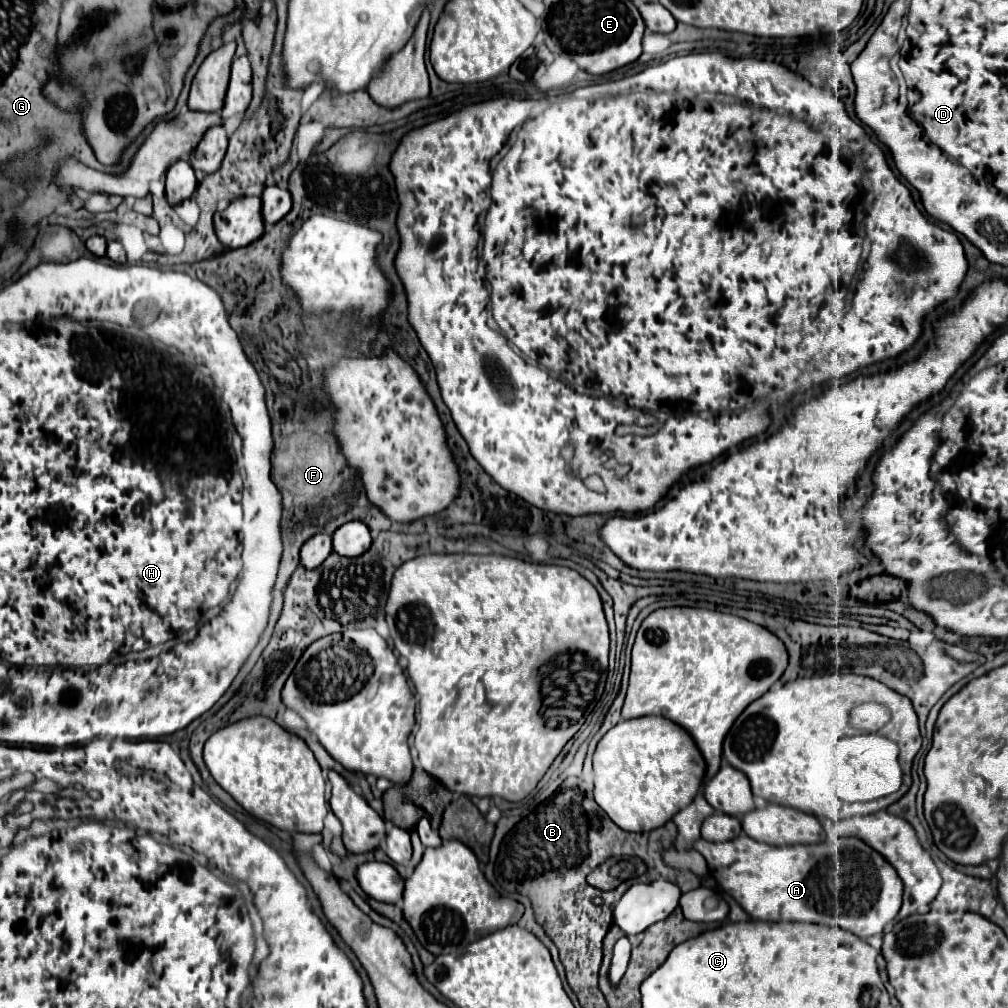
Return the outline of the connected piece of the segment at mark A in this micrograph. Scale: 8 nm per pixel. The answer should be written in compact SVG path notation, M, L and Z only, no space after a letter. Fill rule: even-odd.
M741 834L729 842L701 840L697 842L695 850L705 856L709 870L713 878L721 884L721 888L731 894L741 904L741 908L755 920L827 924L853 932L859 938L867 938L883 932L885 924L891 922L901 908L901 878L897 876L895 868L861 838L831 836L827 838L827 842L813 846L769 846L749 838L747 834Z

